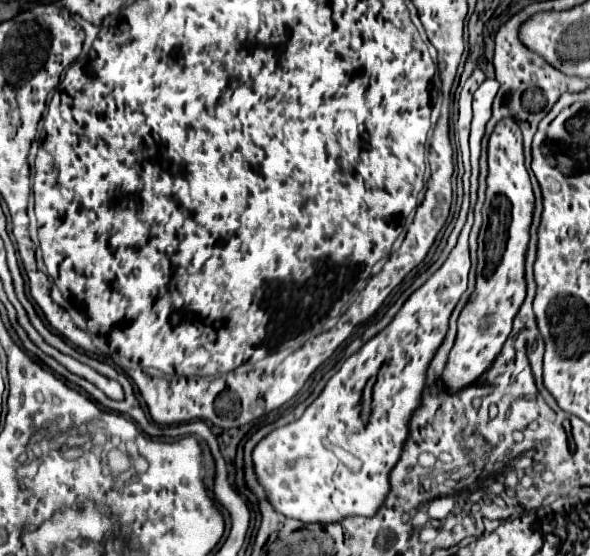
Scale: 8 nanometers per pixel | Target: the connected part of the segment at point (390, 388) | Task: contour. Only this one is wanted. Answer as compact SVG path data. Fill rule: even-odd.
M469 211L469 217L467 217L467 223L459 235L459 241L455 245L455 249L451 251L449 259L441 265L439 271L433 273L433 277L423 285L419 287L405 303L403 307L399 309L399 313L395 315L393 323L389 323L379 335L375 335L375 339L371 339L369 343L365 343L355 355L351 355L343 367L329 379L329 383L325 385L325 389L321 391L321 395L307 407L307 411L303 413L301 419L285 425L285 427L279 427L275 431L271 431L265 439L259 441L259 445L253 449L253 463L255 463L255 473L257 473L257 479L259 483L267 489L267 495L269 495L269 501L273 503L273 507L283 513L285 517L291 517L291 519L299 519L303 523L335 523L335 521L341 521L345 517L351 517L351 515L373 515L377 513L377 507L381 505L381 499L385 499L385 491L389 491L389 471L393 469L393 463L397 463L397 459L401 457L401 443L405 443L405 435L409 435L407 431L407 423L409 423L409 415L413 415L413 407L417 407L419 399L417 395L421 395L421 383L425 383L425 367L429 367L429 359L433 359L433 351L437 351L437 347L441 345L441 339L445 339L445 331L447 331L447 325L449 325L449 315L453 311L453 307L457 305L459 297L465 293L467 289L467 273L469 273L469 267L471 267L471 261L469 261L469 243L467 243L467 237L469 237L469 231L471 231L471 225L473 225L473 211ZM379 375L375 387L373 387L373 407L371 407L371 419L367 423L363 423L361 419L361 403L363 403L363 389L365 389L365 383Z

